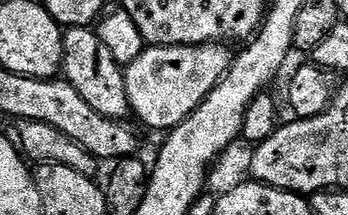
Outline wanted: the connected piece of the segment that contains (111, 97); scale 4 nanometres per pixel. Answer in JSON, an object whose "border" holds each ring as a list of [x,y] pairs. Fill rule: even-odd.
{"border":[[[91,27],[70,28],[64,32],[64,63],[62,65],[63,79],[68,81],[98,114],[111,120],[124,120],[129,115],[128,95],[124,81],[124,68],[116,61],[114,54],[102,42],[99,31]]]}

